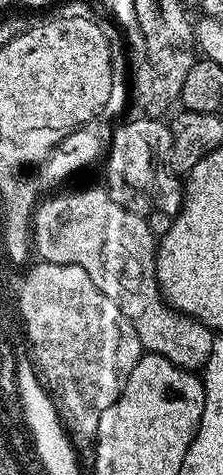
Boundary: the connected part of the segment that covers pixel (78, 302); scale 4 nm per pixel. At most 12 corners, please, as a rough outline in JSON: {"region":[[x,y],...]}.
{"region":[[41,260],[24,338],[79,451],[142,359],[84,268]]}

